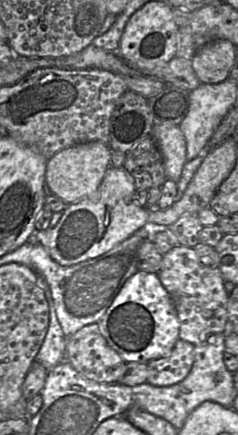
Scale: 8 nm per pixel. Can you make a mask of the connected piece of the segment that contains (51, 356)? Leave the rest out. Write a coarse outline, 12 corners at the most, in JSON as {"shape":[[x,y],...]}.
{"shape":[[37,271],[49,306],[49,327],[35,361],[48,372],[66,361],[67,338],[49,285]]}

